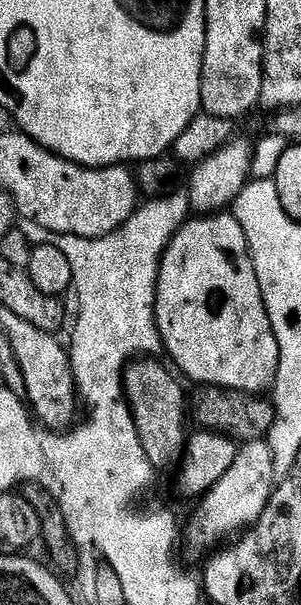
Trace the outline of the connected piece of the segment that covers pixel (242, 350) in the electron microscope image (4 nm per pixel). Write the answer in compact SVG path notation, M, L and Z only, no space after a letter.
M220 212L192 217L167 245L159 265L155 289L155 322L168 354L195 384L224 386L230 390L263 392L272 385L279 363L277 336L261 296L247 237L234 213Z

